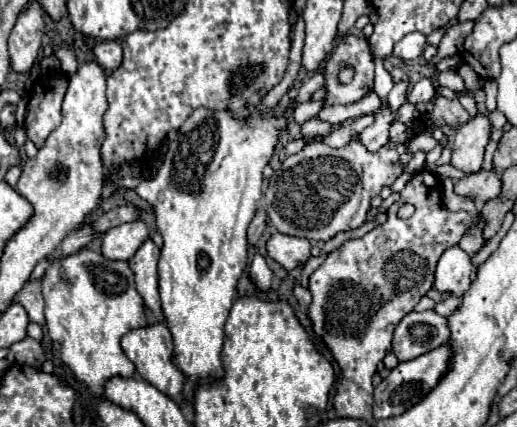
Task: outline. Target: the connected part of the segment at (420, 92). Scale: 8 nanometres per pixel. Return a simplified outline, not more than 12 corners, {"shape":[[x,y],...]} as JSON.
{"shape":[[422,78],[408,94],[413,105],[428,102],[435,90]]}

